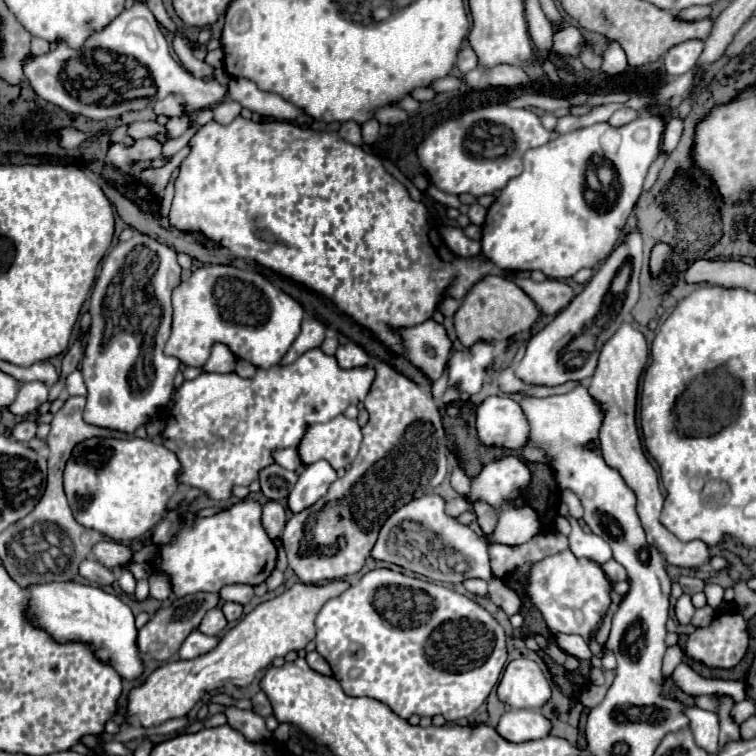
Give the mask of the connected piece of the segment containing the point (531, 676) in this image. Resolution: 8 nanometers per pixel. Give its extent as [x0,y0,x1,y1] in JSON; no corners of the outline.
[496,658,552,708]

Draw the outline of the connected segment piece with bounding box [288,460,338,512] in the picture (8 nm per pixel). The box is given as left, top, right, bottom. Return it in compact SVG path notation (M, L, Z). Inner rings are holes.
M320 460L310 464L302 474L300 480L296 482L294 490L288 496L288 506L292 512L300 512L308 506L312 506L318 498L322 498L328 492L328 486L336 480L336 470Z

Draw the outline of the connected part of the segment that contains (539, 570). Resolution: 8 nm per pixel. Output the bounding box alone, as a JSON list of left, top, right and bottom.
[524,550,614,642]

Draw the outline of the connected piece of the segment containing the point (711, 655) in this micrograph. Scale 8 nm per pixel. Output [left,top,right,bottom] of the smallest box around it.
[686,614,746,668]

